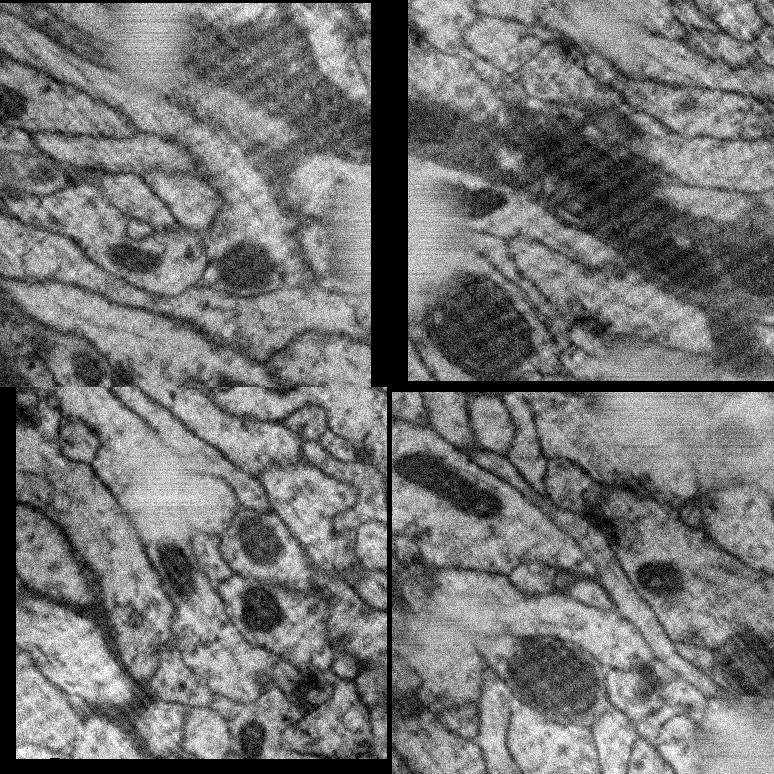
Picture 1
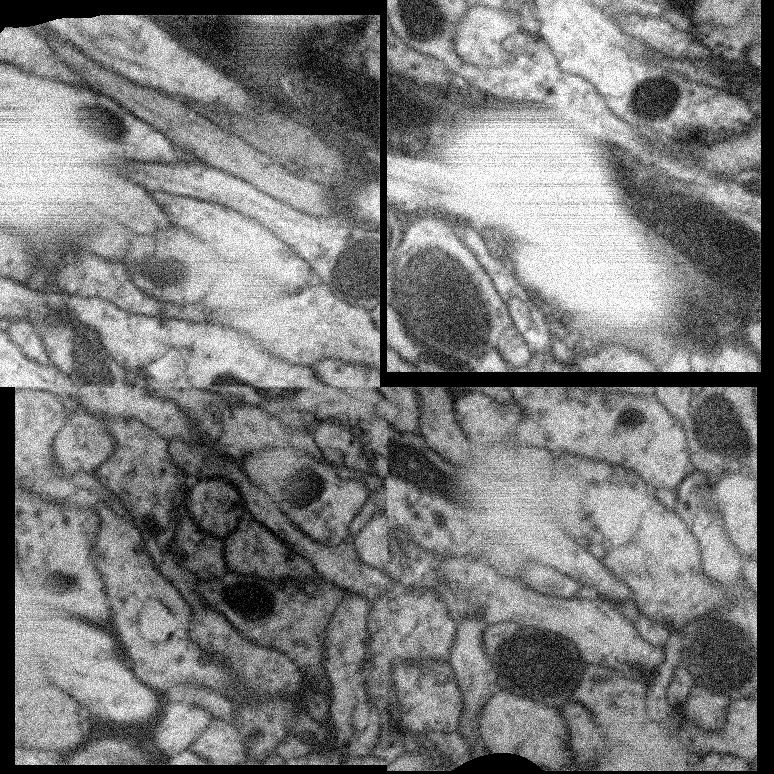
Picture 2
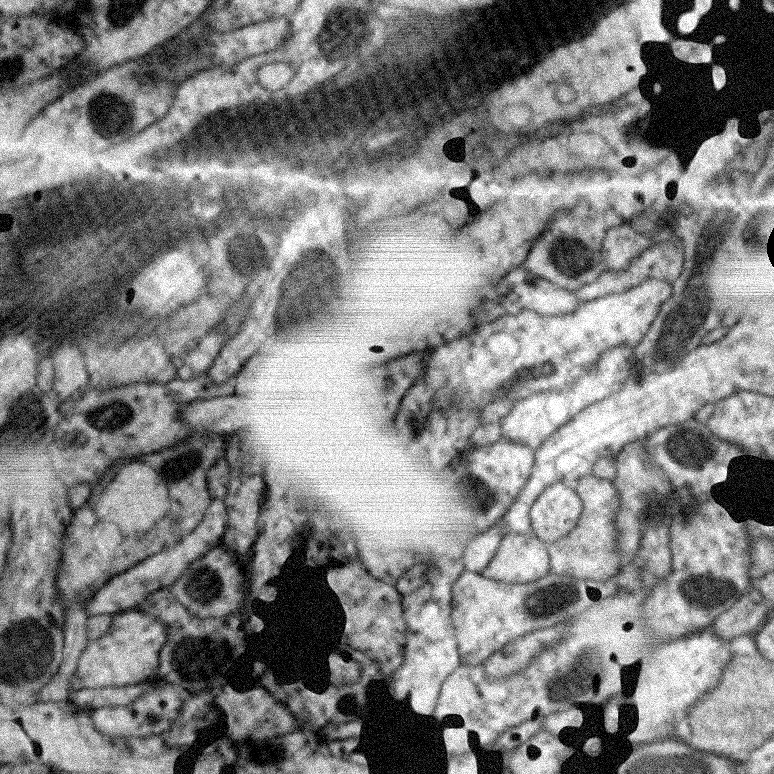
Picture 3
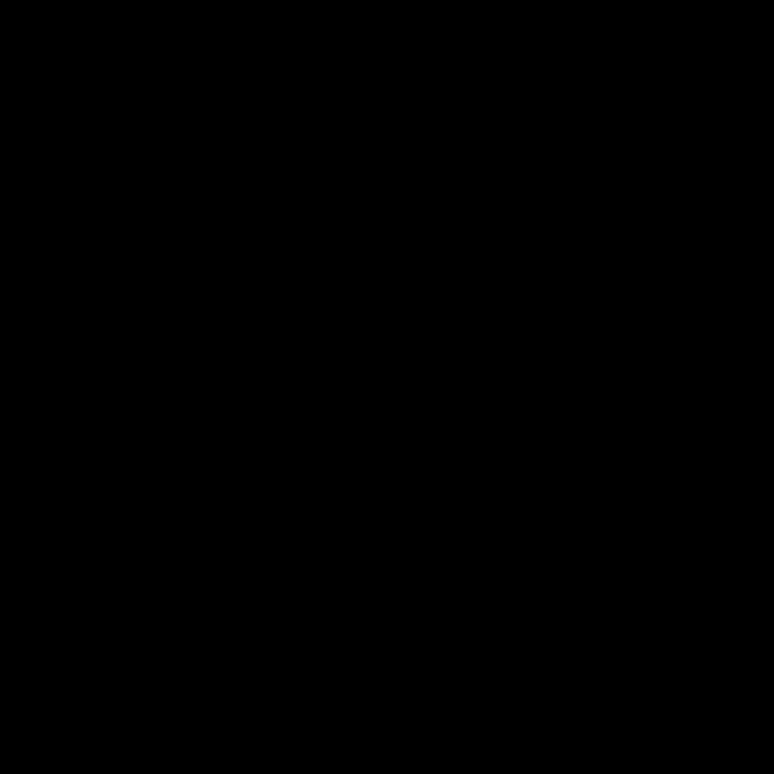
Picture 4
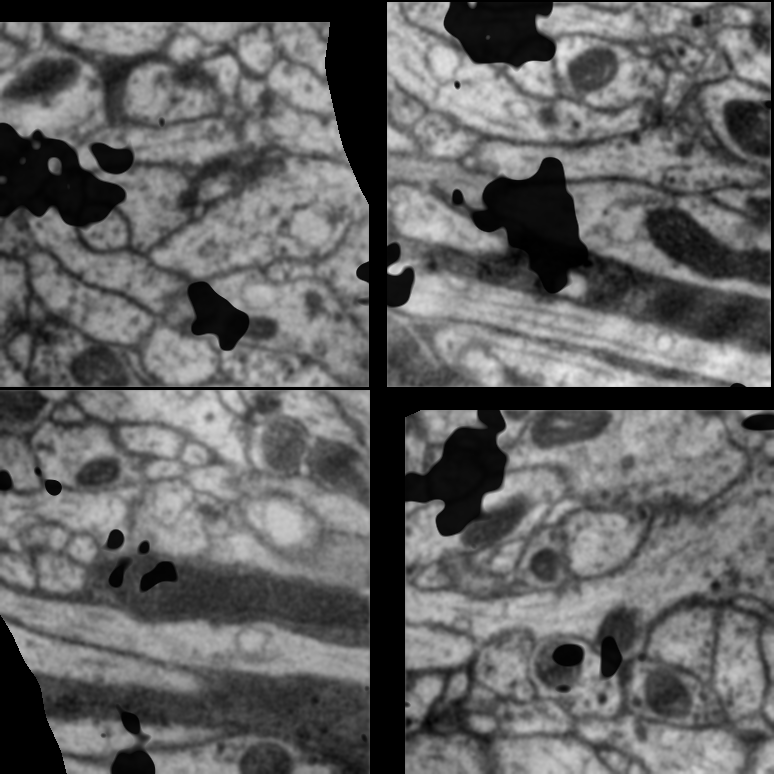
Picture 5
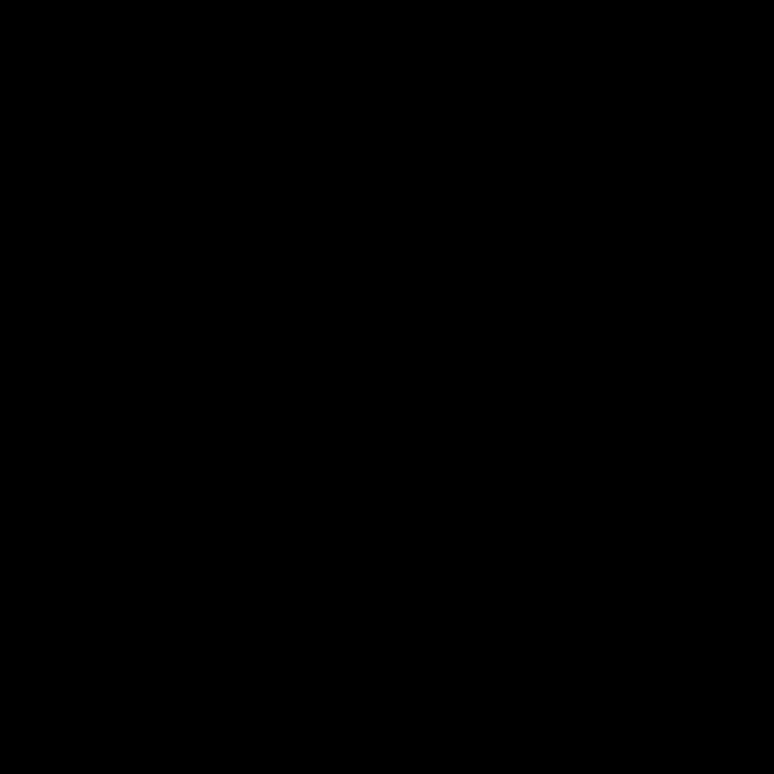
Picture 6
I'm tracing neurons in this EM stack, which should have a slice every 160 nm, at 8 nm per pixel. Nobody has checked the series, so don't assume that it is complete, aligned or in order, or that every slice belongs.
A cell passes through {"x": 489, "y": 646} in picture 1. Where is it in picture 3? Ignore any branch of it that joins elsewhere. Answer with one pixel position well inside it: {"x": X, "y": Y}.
{"x": 200, "y": 655}

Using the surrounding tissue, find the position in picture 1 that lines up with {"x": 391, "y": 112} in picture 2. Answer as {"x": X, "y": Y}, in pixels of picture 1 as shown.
{"x": 426, "y": 120}

